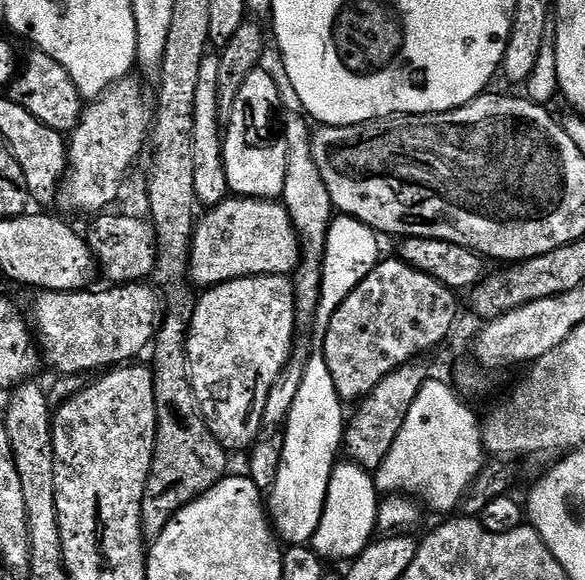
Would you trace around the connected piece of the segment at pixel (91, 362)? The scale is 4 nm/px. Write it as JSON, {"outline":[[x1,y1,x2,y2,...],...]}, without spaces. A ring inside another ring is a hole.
{"outline":[[122,283,117,287,106,288,110,289,104,290,103,293,42,291,35,296,38,298,34,301,32,325,36,330,37,340,42,340,40,349,45,360,54,364,55,374,89,375,93,369,106,371,111,367,122,367,133,362,137,353,142,353,145,349,147,352,151,348,155,332,164,320,164,308,162,309,162,301,158,298,159,290,146,283]]}

